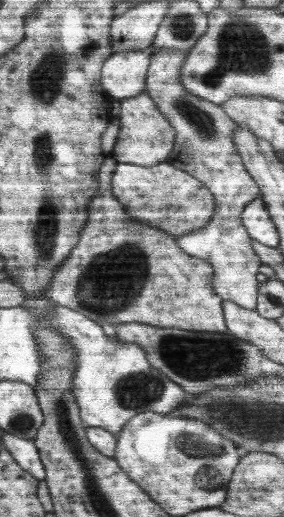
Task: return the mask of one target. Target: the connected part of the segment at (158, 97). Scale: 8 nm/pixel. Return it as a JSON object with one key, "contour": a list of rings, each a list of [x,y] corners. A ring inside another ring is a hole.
{"contour":[[[160,50],[150,58],[147,71],[147,93],[155,101],[161,112],[170,120],[178,132],[174,153],[166,159],[174,168],[186,171],[195,179],[206,184],[214,196],[214,215],[206,227],[196,229],[186,235],[178,235],[179,246],[188,255],[207,259],[215,266],[215,291],[239,307],[256,310],[259,285],[256,275],[263,260],[251,245],[251,236],[244,227],[242,215],[251,202],[259,197],[260,190],[254,177],[247,171],[243,157],[239,155],[235,143],[238,124],[223,111],[221,106],[192,96],[183,85],[182,68],[186,62],[187,51]]]}

